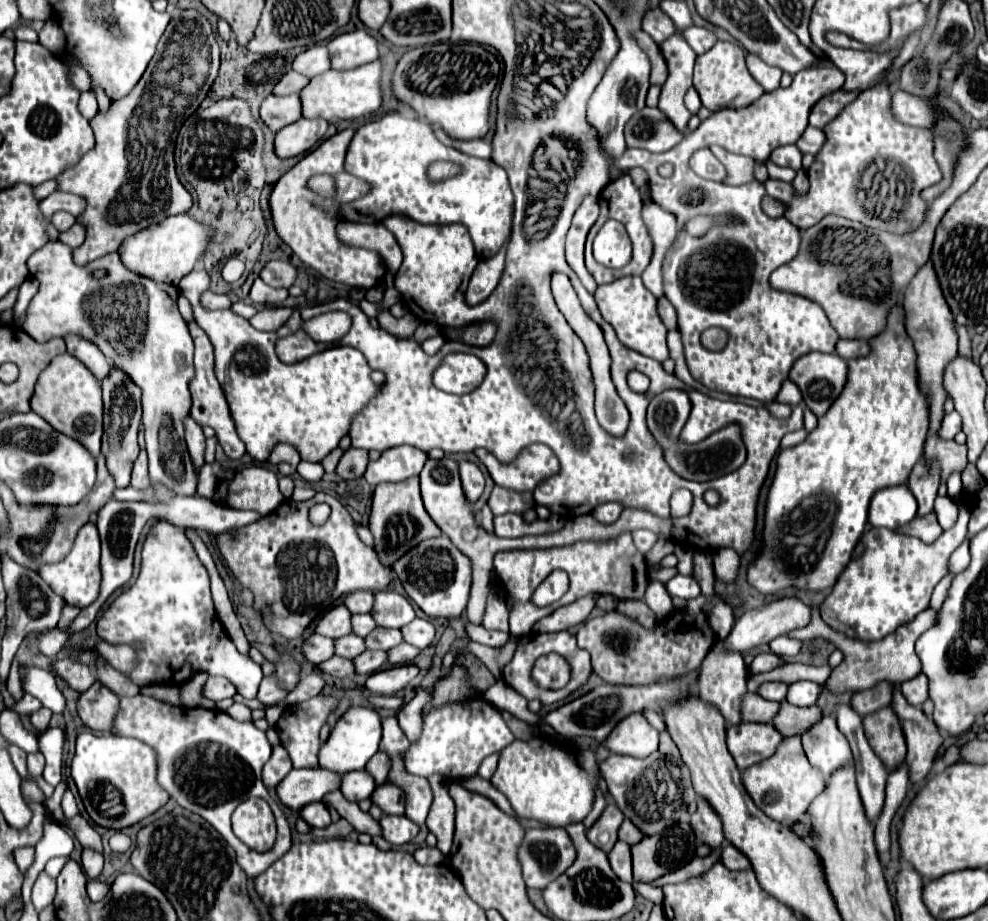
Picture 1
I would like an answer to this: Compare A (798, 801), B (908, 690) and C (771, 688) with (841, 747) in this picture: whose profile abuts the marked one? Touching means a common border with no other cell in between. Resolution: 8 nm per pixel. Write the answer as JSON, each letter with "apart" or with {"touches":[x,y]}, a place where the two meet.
{"A":{"touches":[808,759]},"B":"apart","C":"apart"}

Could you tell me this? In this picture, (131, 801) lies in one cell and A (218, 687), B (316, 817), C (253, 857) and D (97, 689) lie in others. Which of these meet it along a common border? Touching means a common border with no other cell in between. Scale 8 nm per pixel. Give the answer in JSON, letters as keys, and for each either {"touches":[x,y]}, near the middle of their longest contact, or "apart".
{"A":"apart","B":"apart","C":{"touches":[155,755]},"D":{"touches":[99,733]}}

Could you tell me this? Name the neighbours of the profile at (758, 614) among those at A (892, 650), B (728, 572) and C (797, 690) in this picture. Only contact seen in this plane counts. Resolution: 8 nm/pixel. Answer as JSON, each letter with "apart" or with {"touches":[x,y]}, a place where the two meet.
{"A":{"touches":[806,625]},"B":"apart","C":"apart"}

